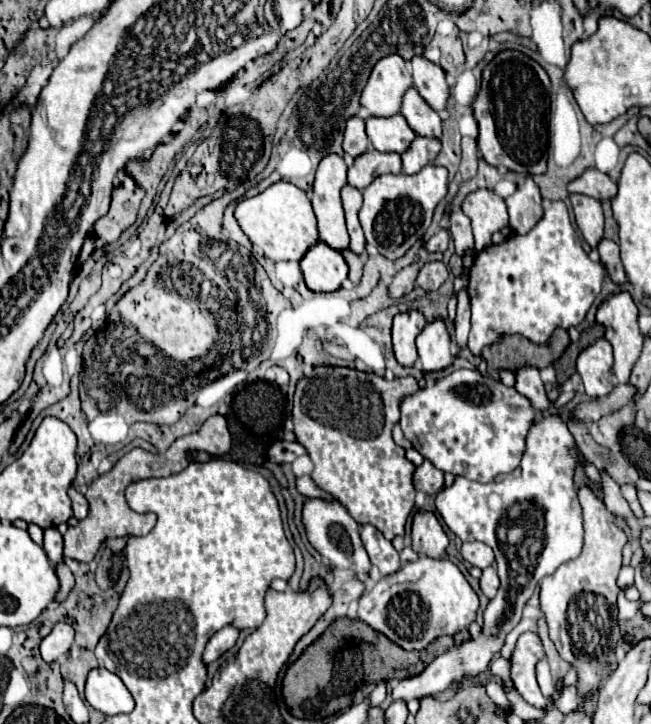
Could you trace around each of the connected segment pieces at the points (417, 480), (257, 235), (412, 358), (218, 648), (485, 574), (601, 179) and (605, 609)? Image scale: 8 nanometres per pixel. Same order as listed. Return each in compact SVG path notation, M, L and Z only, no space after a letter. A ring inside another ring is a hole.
M424 461L414 473L414 487L426 495L438 493L444 487L444 473L430 461Z
M278 181L260 195L240 201L236 207L236 219L252 245L260 247L272 261L300 261L308 249L318 243L316 215L308 195L286 181Z
M408 311L394 317L392 345L394 345L394 355L400 365L412 367L416 363L418 353L416 353L414 339L424 329L424 325L426 325L426 319L420 311Z
M224 627L218 633L214 633L202 653L202 661L204 665L210 665L212 661L216 661L220 655L224 655L228 649L232 649L236 645L238 639L238 629L236 627Z
M490 565L490 567L482 569L480 589L482 589L482 593L484 593L488 599L492 599L492 597L496 595L498 585L500 585L500 581L498 581L498 575L496 575L496 567L494 567L494 565Z
M588 169L584 175L568 183L570 193L582 193L598 201L604 201L604 199L612 201L612 197L616 197L616 189L618 185L606 173L600 173L598 169Z
M588 485L578 491L578 499L584 519L582 553L580 557L560 565L552 577L544 577L540 581L540 609L546 617L550 639L560 657L578 673L576 689L578 699L582 701L596 697L602 681L616 669L616 659L612 655L618 639L622 637L616 607L616 597L622 587L616 585L616 577L622 567L622 547L626 545L626 535L614 525L614 515Z

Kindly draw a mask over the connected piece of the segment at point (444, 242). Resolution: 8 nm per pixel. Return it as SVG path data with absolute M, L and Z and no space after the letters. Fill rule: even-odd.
M442 229L440 233L436 233L436 235L426 243L426 249L428 249L428 252L444 253L446 247L448 247L448 241L450 241L450 235L446 229Z

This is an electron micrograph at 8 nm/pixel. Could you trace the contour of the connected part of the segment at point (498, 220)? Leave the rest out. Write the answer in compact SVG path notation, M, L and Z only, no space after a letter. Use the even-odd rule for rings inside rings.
M478 189L470 193L462 203L462 211L472 221L476 251L486 249L492 233L502 231L508 225L506 203L490 189Z

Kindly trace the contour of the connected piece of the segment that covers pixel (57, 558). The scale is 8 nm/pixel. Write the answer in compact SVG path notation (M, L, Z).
M46 529L44 531L44 551L46 551L48 559L54 565L60 565L64 561L64 555L62 555L62 535L58 533L58 529Z

